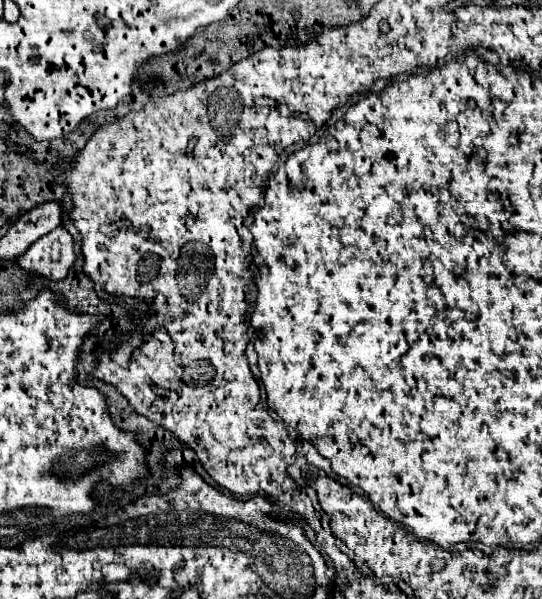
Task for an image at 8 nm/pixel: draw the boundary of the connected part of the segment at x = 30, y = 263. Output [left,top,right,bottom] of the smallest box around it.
[17,226,73,282]

